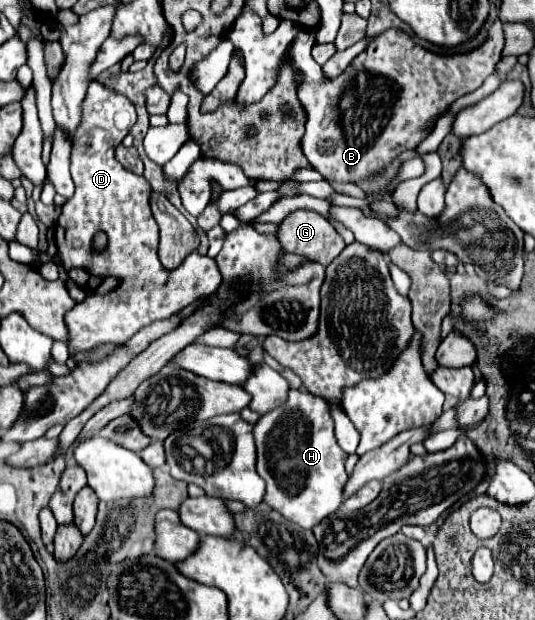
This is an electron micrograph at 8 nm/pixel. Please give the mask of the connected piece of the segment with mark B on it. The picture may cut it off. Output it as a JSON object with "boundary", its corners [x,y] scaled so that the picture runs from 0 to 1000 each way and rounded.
{"boundary":[[[925,31],[910,63],[873,82],[873,85],[809,85],[787,76],[764,53],[750,47],[723,47],[720,53],[705,56],[679,85],[671,85],[656,105],[630,124],[607,124],[604,108],[585,95],[581,79],[589,73],[589,50],[563,47],[548,66],[548,102],[563,115],[563,137],[559,137],[559,163],[574,179],[574,202],[566,221],[566,240],[578,263],[611,289],[626,295],[679,295],[701,289],[716,269],[723,269],[742,250],[761,240],[776,240],[798,215],[791,205],[817,189],[832,173],[839,173],[850,160],[888,147],[903,137],[903,131],[925,115],[925,102],[936,95],[940,79],[940,47],[936,31]]]}

